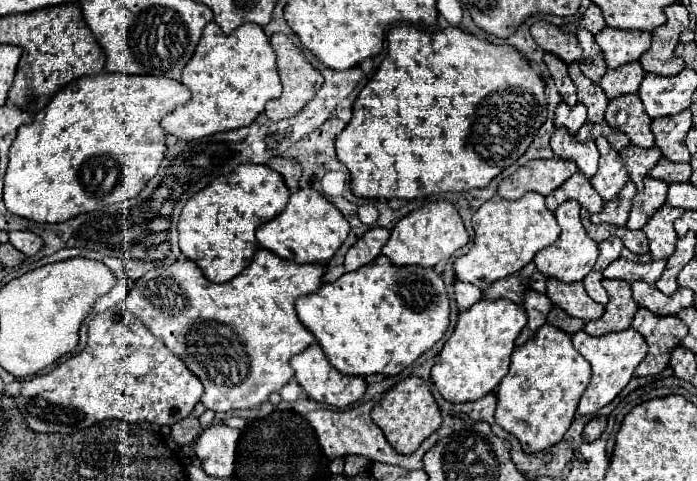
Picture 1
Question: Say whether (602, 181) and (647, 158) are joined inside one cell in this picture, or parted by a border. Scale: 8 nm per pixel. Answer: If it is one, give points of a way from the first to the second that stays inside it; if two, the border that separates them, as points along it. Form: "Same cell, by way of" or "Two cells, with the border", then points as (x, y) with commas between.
Two cells, with the border (619, 151), (619, 156), (621, 157), (621, 160), (623, 161), (625, 168), (627, 169), (629, 180)

